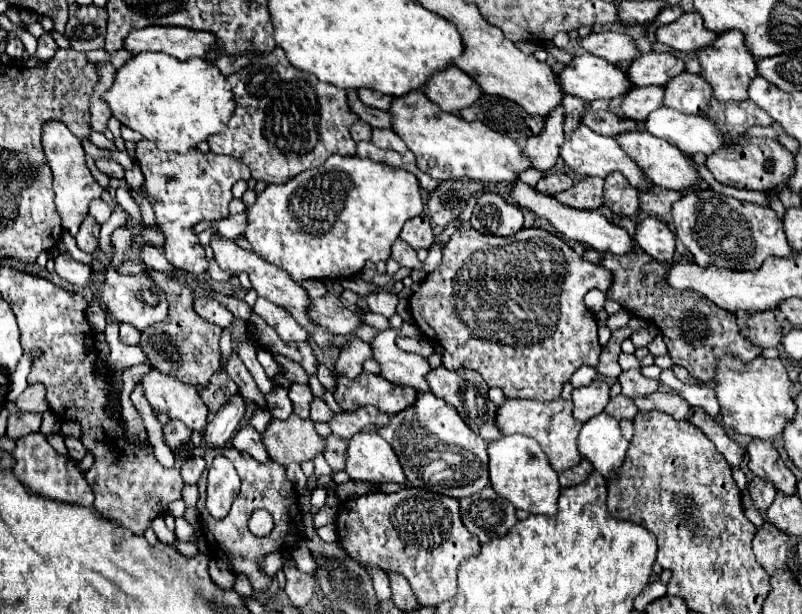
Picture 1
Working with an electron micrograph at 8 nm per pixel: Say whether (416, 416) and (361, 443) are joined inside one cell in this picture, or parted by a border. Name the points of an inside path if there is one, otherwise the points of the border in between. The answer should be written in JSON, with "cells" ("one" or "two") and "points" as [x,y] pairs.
{"cells":"two","points":[[376,429],[378,434],[392,446],[392,450],[396,453],[397,459],[403,468],[406,483]]}

